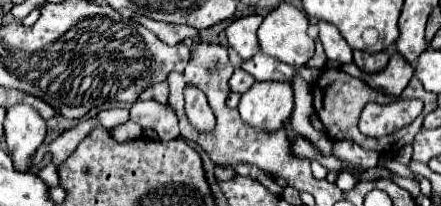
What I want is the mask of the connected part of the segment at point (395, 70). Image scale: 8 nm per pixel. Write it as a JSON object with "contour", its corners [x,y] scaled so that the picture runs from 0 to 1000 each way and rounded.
{"contour":[[[905,257],[887,267],[878,325],[864,354],[823,354],[805,306],[773,316],[773,345],[828,393],[832,413],[841,413],[868,451],[896,461],[896,471],[909,461],[909,442],[923,422],[923,403],[937,374],[937,316],[927,316]]]}

